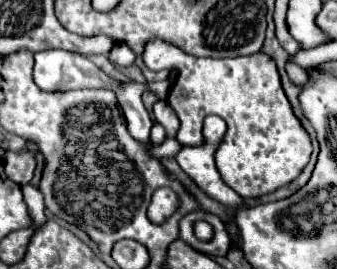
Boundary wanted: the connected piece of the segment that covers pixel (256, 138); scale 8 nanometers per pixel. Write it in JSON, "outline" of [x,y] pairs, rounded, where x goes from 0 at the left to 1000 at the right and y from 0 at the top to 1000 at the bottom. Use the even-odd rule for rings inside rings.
{"outline":[[[454,138],[436,152],[424,182],[424,234],[442,257],[525,257],[525,286],[501,331],[496,383],[519,405],[537,480],[525,494],[525,524],[537,539],[596,539],[602,532],[602,442],[614,428],[650,428],[674,457],[674,494],[662,517],[662,539],[650,539],[638,569],[644,628],[662,665],[691,710],[703,710],[715,732],[769,732],[804,710],[822,710],[828,695],[869,673],[893,628],[917,606],[923,584],[923,517],[911,487],[893,472],[887,442],[869,428],[869,405],[840,346],[834,294],[816,249],[816,227],[786,197],[727,204],[727,212],[680,212],[680,219],[632,219],[632,212],[567,212],[561,197],[543,197],[543,182],[519,182],[501,152],[484,152],[478,138]]]}

